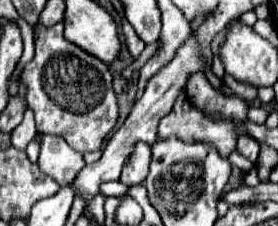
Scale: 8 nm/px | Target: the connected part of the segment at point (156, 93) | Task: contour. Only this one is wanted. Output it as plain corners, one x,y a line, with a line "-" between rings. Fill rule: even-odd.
200,16
200,18
196,18
196,20
192,22
192,34
190,34
190,38
186,40
186,44
178,48
174,60
172,60
166,68
162,68
162,72
158,72
156,76
152,76
152,78
148,80
142,98
132,106
132,110
130,110
130,114
128,114
126,122
124,122
124,124
112,134
112,138
108,140
108,144
106,144
106,148
104,148
104,152
102,152
102,158
100,158
98,162
94,162
94,164
86,164
86,166
80,170
80,174
74,178
74,182
70,184
70,188
74,188
74,194
84,200
84,210
86,210
86,206
98,196
98,186
100,186
102,182
112,182
112,180
118,180
118,178
120,178
120,170
122,170
126,158
130,156
134,142
138,142
138,140
148,142
148,144
154,144
154,142
156,142
156,128
158,128
158,122
160,122
162,116
166,116
166,114
172,110
178,97
178,90
185,87
186,80
188,80
190,74
202,70
213,88
221,93
222,80
214,76
212,70
204,70
204,68
202,68
202,58
200,58
200,52
198,52
198,42
196,42
196,38
194,38
194,32
196,32
196,28
200,26
202,20
204,20
204,16

